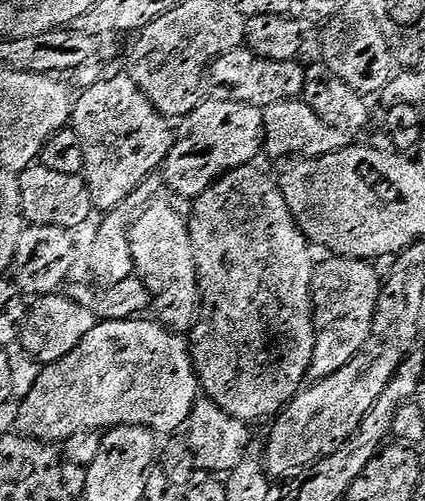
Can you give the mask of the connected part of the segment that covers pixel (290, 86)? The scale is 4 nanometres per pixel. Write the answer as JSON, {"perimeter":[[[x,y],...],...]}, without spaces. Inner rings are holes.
{"perimeter":[[[241,46],[222,54],[218,59],[208,65],[208,71],[204,73],[203,91],[214,100],[229,100],[230,102],[242,102],[258,109],[274,106],[274,102],[294,100],[302,92],[302,68],[296,60],[267,60],[256,56],[252,49]]]}

